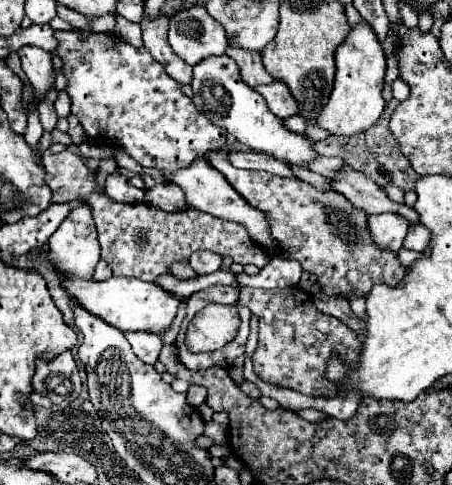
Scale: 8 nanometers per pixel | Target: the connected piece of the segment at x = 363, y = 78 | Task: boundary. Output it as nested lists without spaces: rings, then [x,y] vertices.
[[[365,22],[355,26],[345,42],[337,48],[335,52],[335,64],[337,64],[337,74],[335,74],[335,84],[333,92],[329,96],[329,102],[325,104],[325,110],[315,120],[305,120],[303,116],[293,116],[285,120],[287,128],[293,128],[293,132],[303,134],[305,128],[313,122],[319,128],[325,128],[329,134],[335,136],[355,136],[359,132],[367,132],[381,116],[385,108],[383,100],[383,78],[385,78],[385,54],[381,48],[381,42],[377,40],[373,28]]]

